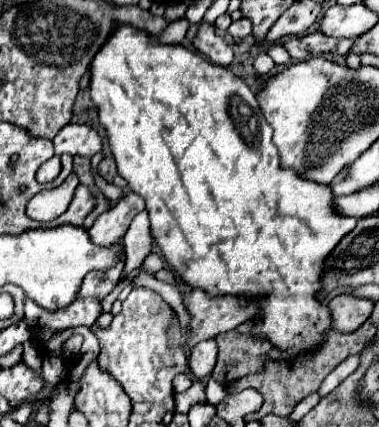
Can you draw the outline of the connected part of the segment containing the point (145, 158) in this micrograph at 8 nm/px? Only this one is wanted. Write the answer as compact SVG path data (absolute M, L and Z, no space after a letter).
M117 24L115 26L113 34L109 34L107 42L99 48L95 58L91 60L89 74L91 74L91 82L89 82L91 100L97 106L99 124L103 126L103 130L107 134L111 154L113 154L115 164L117 164L117 172L127 180L129 188L135 194L145 198L147 210L149 210L149 220L151 220L151 234L155 236L167 264L177 272L177 276L183 282L187 282L189 286L195 286L195 288L203 288L211 296L217 296L217 294L267 296L267 300L263 302L263 306L257 314L259 322L255 326L255 334L267 336L279 350L287 352L287 362L291 362L297 354L305 354L311 348L315 348L323 340L323 332L327 328L331 328L331 314L329 314L327 306L323 306L315 298L315 294L319 290L319 276L323 270L323 260L337 246L337 242L355 228L357 218L345 218L345 216L335 214L331 186L303 180L289 168L281 170L277 148L271 142L273 130L267 124L267 120L263 118L259 104L255 100L255 94L243 82L243 78L235 76L229 68L215 66L215 64L207 62L197 50L189 50L181 44L161 44L159 36L155 36L147 30L139 30L131 24Z

